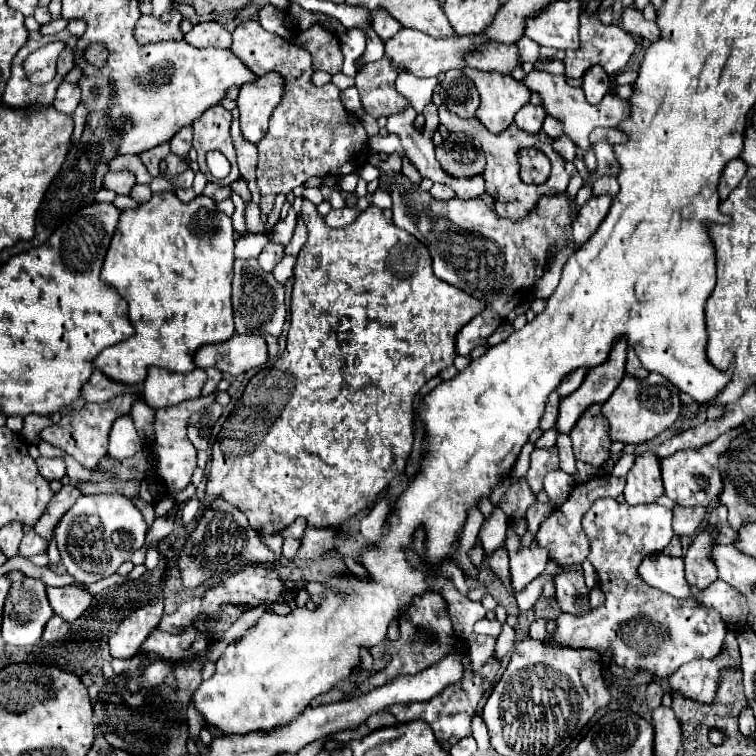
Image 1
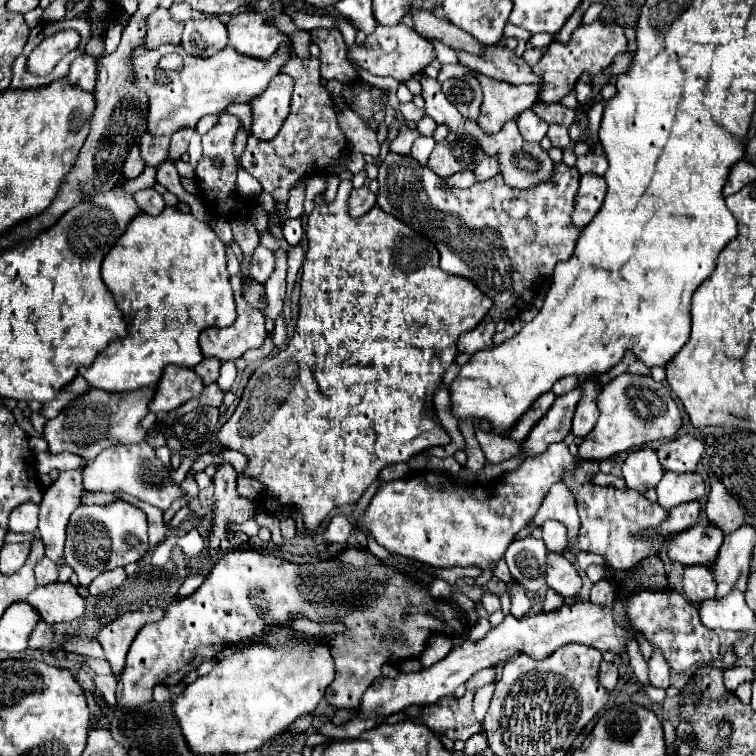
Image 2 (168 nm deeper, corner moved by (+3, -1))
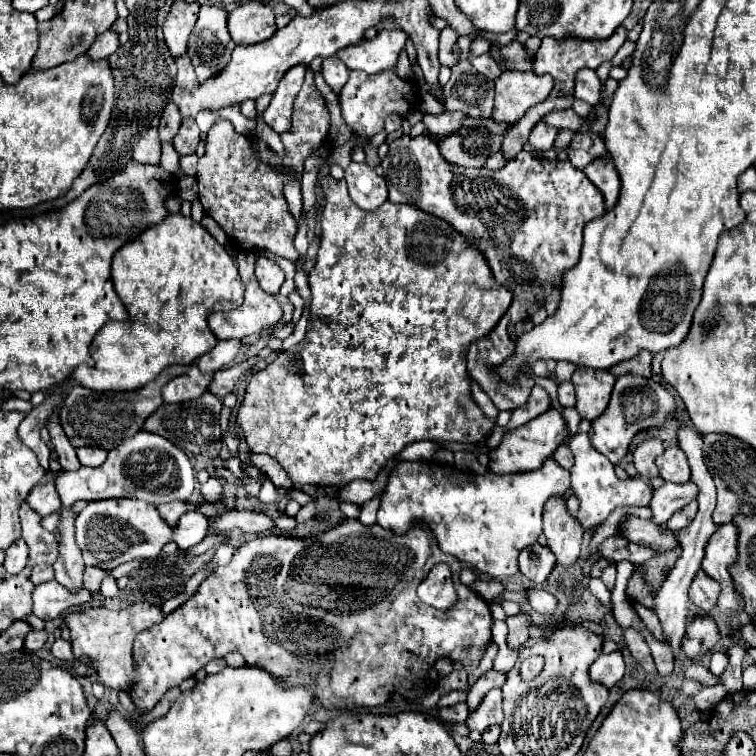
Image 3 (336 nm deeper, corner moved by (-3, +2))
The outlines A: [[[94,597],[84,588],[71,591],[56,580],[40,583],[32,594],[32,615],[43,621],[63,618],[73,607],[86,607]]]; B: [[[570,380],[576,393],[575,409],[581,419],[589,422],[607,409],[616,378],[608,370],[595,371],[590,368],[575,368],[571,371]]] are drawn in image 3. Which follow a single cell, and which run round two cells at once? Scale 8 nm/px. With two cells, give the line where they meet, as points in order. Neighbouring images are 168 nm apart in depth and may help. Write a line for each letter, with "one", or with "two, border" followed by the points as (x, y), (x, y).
A: one
B: one

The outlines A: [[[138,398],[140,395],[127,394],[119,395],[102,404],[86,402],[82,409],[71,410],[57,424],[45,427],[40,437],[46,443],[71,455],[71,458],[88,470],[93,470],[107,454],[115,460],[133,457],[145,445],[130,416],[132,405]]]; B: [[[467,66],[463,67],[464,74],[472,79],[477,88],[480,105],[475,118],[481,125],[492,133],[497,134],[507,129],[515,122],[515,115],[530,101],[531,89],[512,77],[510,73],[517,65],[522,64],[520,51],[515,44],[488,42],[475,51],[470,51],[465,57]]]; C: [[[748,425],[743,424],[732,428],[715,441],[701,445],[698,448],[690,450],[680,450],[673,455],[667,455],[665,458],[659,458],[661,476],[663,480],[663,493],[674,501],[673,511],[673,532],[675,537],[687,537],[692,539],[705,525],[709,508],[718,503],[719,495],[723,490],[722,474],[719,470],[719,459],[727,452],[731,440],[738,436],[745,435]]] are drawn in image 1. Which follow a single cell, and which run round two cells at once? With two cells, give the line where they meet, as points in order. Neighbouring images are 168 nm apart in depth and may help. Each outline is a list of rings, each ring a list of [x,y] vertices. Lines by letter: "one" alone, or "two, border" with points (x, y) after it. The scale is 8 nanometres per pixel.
A: two, border (129, 414), (122, 414), (111, 425), (108, 433), (107, 453)
B: two, border (467, 66), (488, 71), (509, 74)
C: two, border (675, 505), (701, 505), (708, 508)

